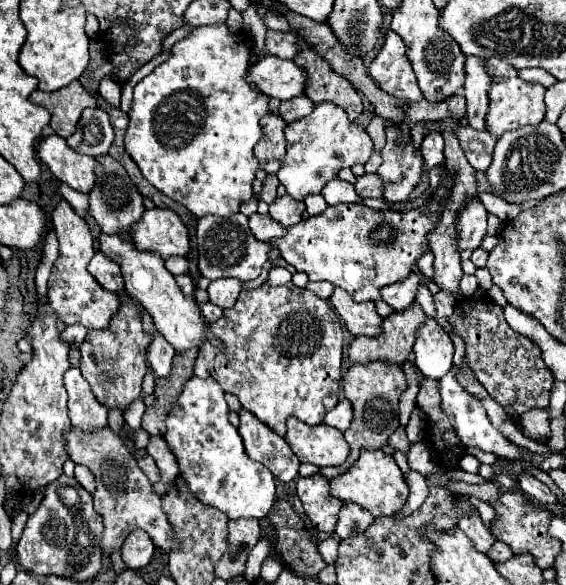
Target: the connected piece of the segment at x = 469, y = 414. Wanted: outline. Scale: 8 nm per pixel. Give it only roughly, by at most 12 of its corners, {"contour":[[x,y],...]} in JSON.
{"contour":[[440,380],[440,408],[464,446],[514,460],[524,448],[490,424],[482,402]]}

